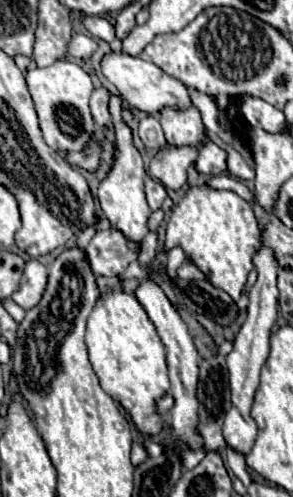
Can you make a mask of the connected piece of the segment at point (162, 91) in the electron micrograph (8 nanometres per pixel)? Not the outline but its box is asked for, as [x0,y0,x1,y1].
[101,51,191,115]

